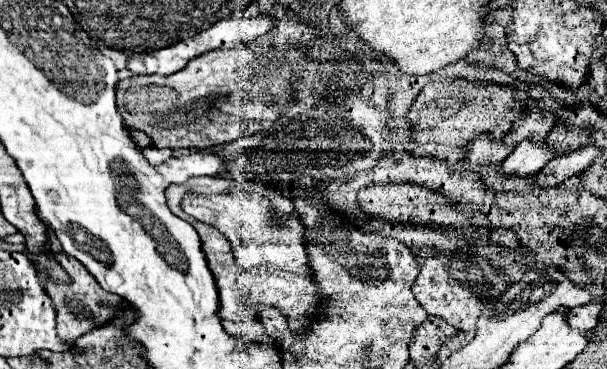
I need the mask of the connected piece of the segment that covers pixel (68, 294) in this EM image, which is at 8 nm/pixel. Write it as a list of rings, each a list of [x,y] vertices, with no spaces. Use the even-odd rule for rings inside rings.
[[[55,254],[55,258],[65,268],[65,272],[71,276],[71,284],[65,284],[65,288],[61,288],[59,284],[45,284],[45,292],[49,294],[49,298],[53,300],[53,304],[57,308],[59,338],[63,342],[75,342],[85,332],[105,324],[105,320],[111,320],[111,316],[115,316],[115,312],[123,304],[121,304],[121,300],[117,300],[117,296],[113,296],[111,292],[105,292],[93,280],[93,276],[89,276],[89,272],[85,272],[85,268],[81,268],[81,264],[77,264],[77,260],[73,260],[71,256],[65,256],[65,254]]]

